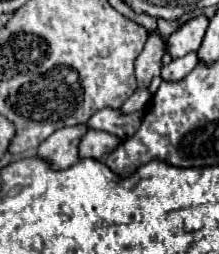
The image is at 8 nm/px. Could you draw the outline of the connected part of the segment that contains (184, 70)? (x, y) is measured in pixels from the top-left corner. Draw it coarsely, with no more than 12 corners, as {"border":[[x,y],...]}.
{"border":[[197,52],[163,66],[163,80],[181,80],[199,62]]}

